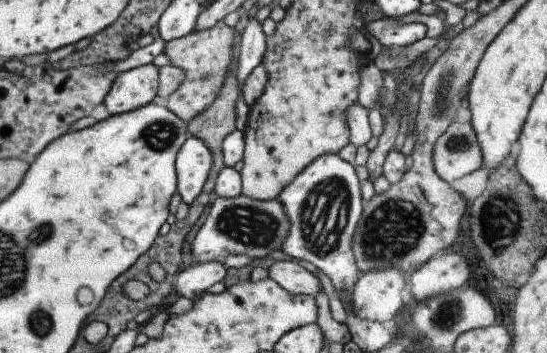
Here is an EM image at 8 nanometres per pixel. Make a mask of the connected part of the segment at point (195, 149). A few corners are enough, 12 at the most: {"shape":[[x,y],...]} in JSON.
{"shape":[[188,137],[175,156],[176,191],[189,205],[212,164],[202,140]]}

